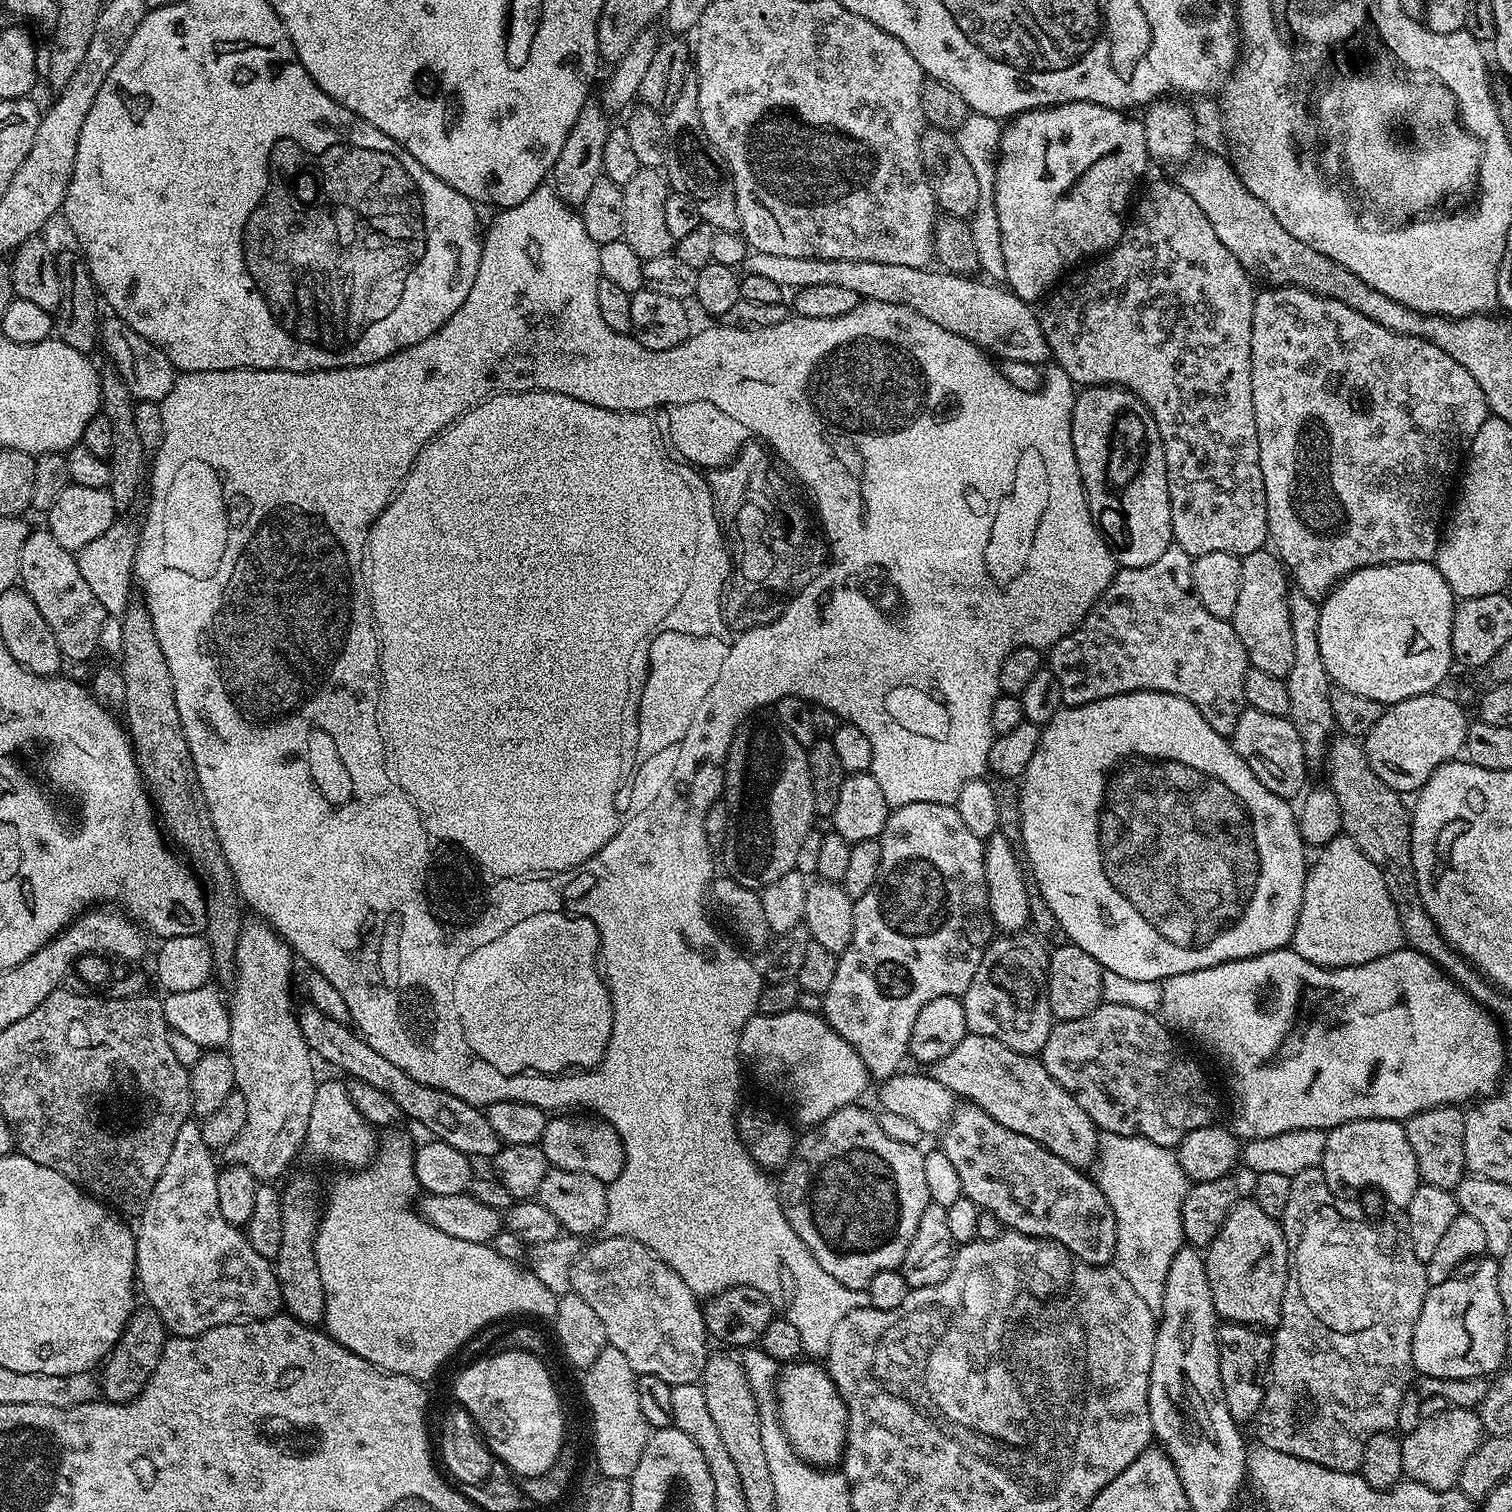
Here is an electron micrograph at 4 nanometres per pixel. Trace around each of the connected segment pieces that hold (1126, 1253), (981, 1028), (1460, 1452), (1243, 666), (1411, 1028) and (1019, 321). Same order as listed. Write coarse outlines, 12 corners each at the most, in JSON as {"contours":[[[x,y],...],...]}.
{"contours":[[[1106,1132],[1114,1267],[1152,1313],[1186,1244],[1173,1149]],[[989,943],[962,999],[969,1033],[1037,1055],[1054,1023],[1050,952]],[[1479,1411],[1425,1415],[1400,1441],[1404,1476],[1457,1487],[1486,1436]],[[1172,543],[1050,649],[1062,702],[1193,704],[1231,738],[1248,655]],[[1426,954],[1174,974],[1241,1141],[1408,1121],[1501,1083]],[[749,251],[785,290],[905,304],[1001,361],[1044,366],[1033,305],[1007,287],[890,262]]]}

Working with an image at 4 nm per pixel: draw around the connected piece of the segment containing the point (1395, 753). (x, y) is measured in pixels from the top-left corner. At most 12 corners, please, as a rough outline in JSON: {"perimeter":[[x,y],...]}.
{"perimeter":[[1427,692],[1387,705],[1362,747],[1396,792],[1464,752],[1465,705]]}

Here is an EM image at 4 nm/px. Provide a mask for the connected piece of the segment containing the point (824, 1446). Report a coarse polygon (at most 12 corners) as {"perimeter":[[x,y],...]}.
{"perimeter":[[808,1360],[777,1375],[777,1420],[800,1460],[843,1459],[848,1408]]}

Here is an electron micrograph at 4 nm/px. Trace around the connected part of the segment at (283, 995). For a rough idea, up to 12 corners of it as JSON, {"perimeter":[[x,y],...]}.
{"perimeter":[[240,930],[226,1055],[246,1126],[231,1159],[276,1182],[318,1075],[288,944]]}

